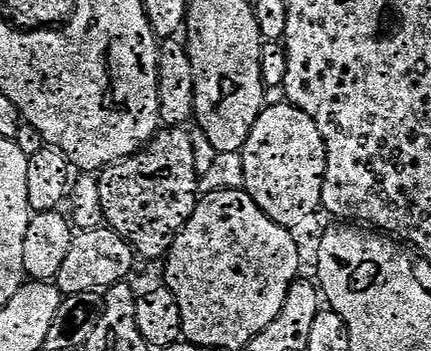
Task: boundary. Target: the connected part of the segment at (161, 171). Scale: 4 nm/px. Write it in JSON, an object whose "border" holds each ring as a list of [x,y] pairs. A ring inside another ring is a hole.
{"border":[[[164,127],[140,152],[108,166],[98,177],[103,224],[127,241],[137,258],[167,258],[176,236],[194,215],[198,174],[194,167],[192,134],[184,127]]]}

